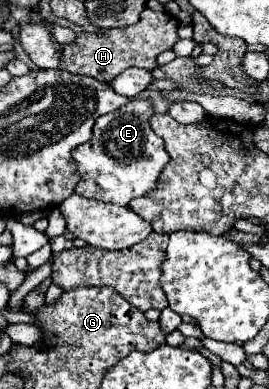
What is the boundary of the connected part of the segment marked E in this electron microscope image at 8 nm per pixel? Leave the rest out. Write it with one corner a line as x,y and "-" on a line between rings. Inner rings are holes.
132,99
124,107
96,119
92,139
72,151
82,177
76,187
78,195
104,203
128,205
134,197
148,195
156,189
158,177
170,161
170,155
150,129
148,119
152,113
150,101

